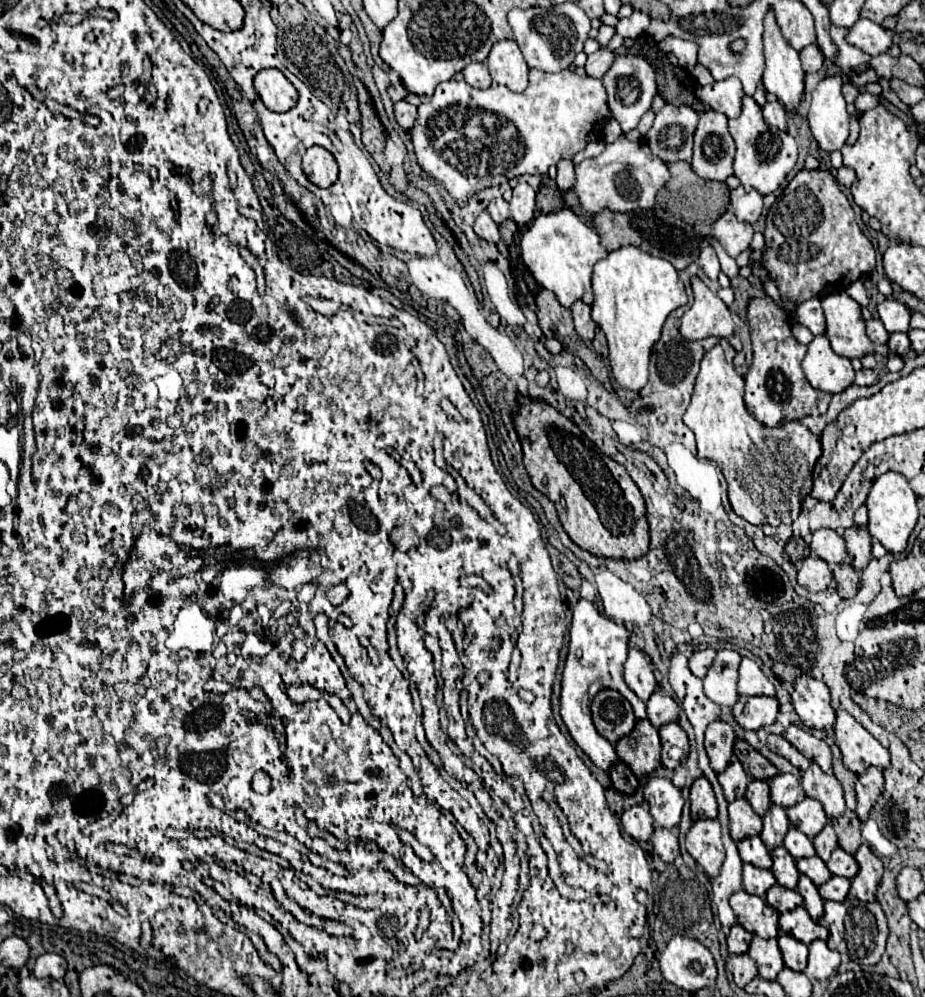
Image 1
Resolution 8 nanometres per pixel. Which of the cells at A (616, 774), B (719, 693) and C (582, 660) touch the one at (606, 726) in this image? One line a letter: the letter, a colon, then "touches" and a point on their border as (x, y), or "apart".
A: apart
B: apart
C: touches (592, 718)

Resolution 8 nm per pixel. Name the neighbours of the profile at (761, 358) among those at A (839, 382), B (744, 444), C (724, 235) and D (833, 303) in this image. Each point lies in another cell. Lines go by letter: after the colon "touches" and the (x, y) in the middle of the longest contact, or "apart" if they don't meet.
A: touches (806, 376)
B: touches (757, 419)
C: apart
D: apart

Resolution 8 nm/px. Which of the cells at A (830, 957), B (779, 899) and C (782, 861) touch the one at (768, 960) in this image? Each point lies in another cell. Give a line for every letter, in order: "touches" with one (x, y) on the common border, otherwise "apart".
A: apart
B: apart
C: apart

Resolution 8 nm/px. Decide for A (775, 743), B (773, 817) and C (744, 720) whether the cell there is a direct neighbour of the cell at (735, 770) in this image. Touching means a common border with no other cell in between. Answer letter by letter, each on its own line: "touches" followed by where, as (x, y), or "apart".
A: apart
B: apart
C: apart

